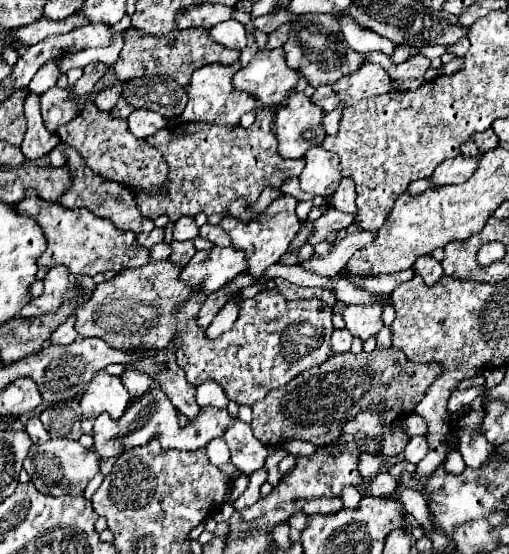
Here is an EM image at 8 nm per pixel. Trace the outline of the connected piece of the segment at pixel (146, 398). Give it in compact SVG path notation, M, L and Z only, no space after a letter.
M149 389L143 397L135 399L131 403L131 407L127 407L125 415L121 419L111 419L107 413L103 413L101 417L97 417L95 421L95 445L93 451L101 457L101 459L109 459L109 457L119 457L125 449L137 447L137 445L147 445L151 435L157 433L161 447L163 449L179 449L179 451L195 451L205 447L211 439L221 437L231 451L231 463L241 469L241 471L257 471L265 465L267 459L267 449L265 445L255 439L251 425L243 423L241 419L233 419L227 409L215 409L215 407L205 407L201 409L197 421L189 421L187 427L179 427L179 419L177 419L177 409L173 409L171 401L165 397L163 391L159 389Z

